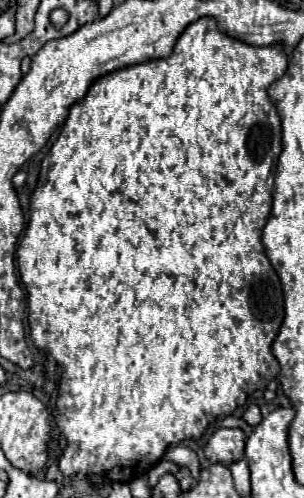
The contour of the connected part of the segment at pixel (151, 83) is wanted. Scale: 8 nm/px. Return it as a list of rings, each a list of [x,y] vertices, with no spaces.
[[[201,17],[185,27],[169,57],[115,69],[99,77],[83,101],[71,105],[59,139],[41,161],[39,183],[31,195],[29,225],[17,249],[17,269],[29,305],[31,339],[37,349],[47,353],[45,373],[53,377],[54,371],[55,379],[59,378],[57,425],[67,439],[67,449],[59,459],[63,475],[87,475],[93,471],[113,481],[131,481],[157,465],[169,445],[201,437],[209,423],[233,413],[235,407],[243,407],[253,391],[265,389],[279,373],[271,343],[285,315],[283,291],[263,253],[261,231],[271,215],[275,167],[283,149],[281,119],[275,103],[267,99],[267,89],[285,75],[285,69],[287,55],[283,43],[253,47],[221,33],[213,17]]]

